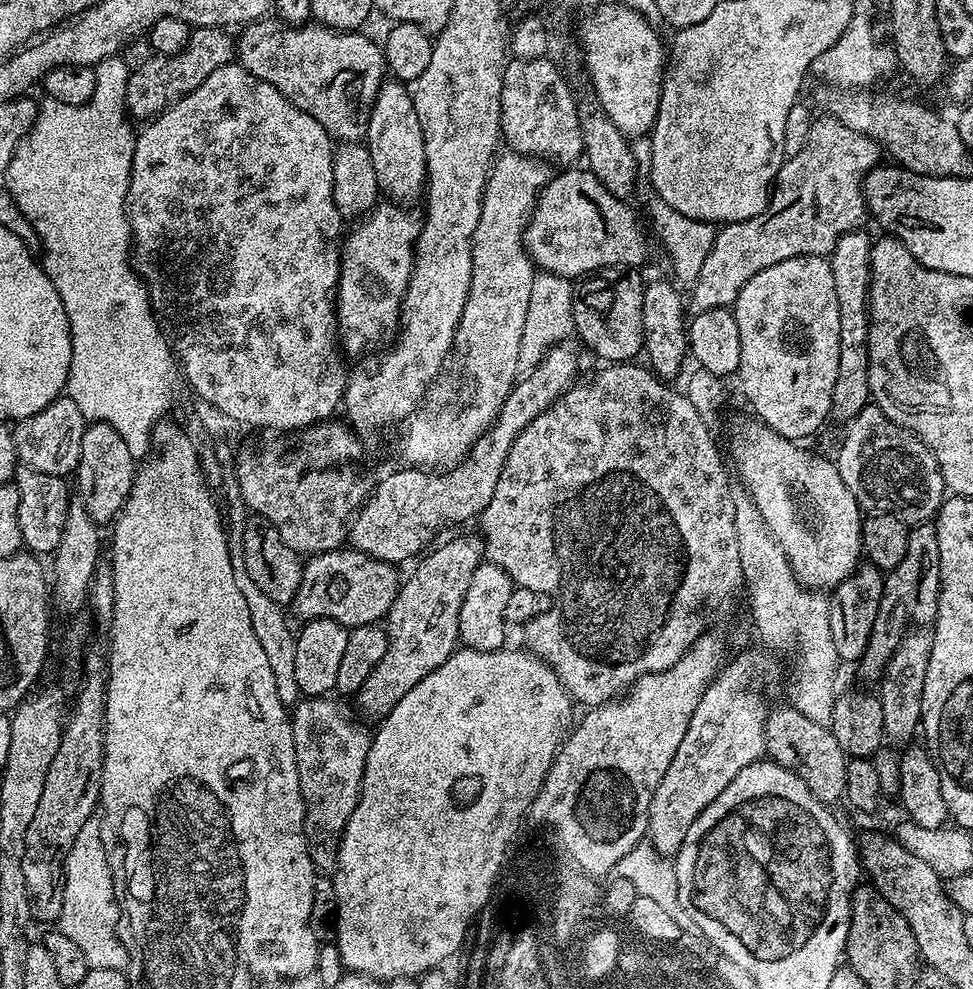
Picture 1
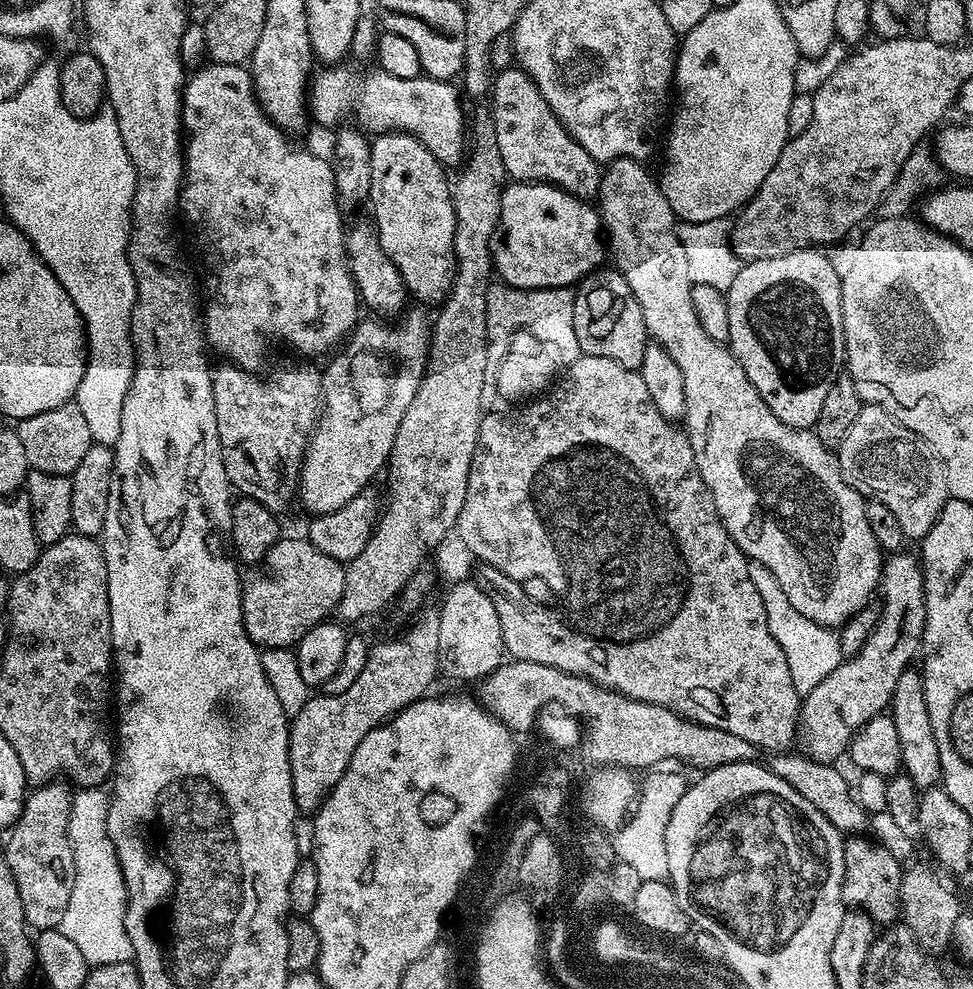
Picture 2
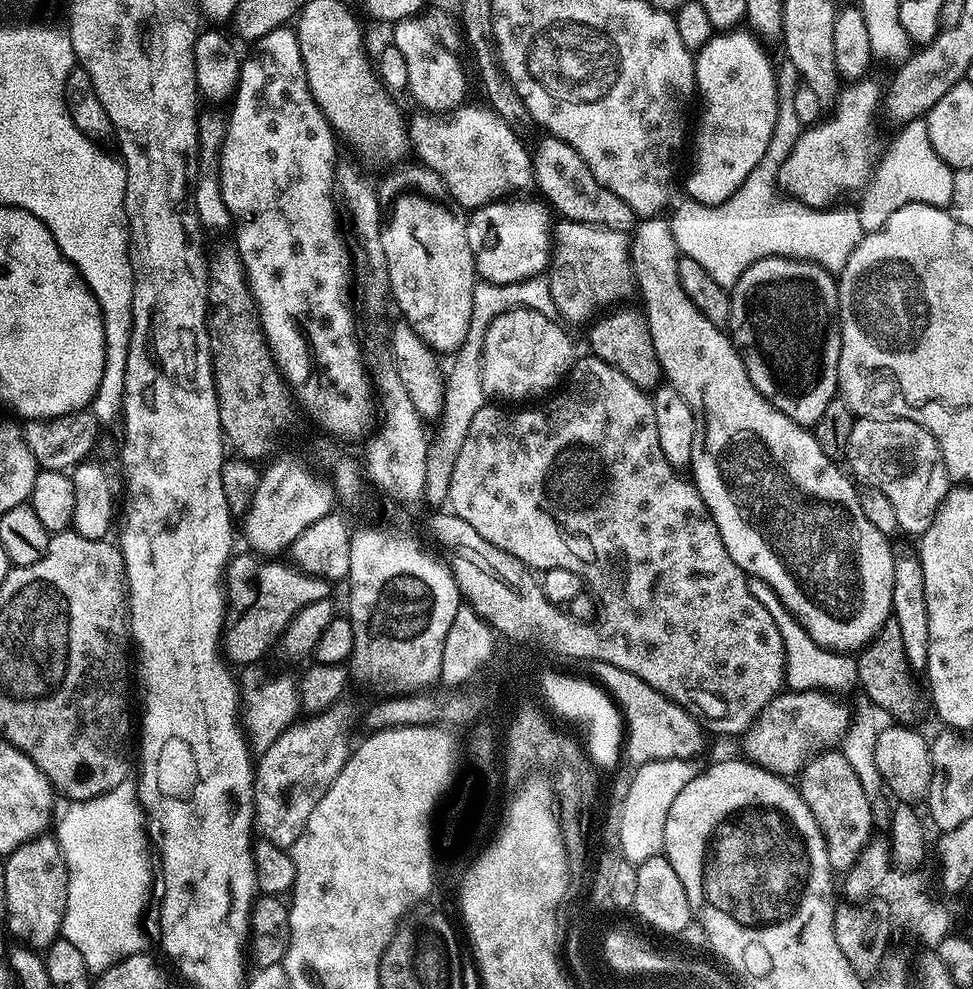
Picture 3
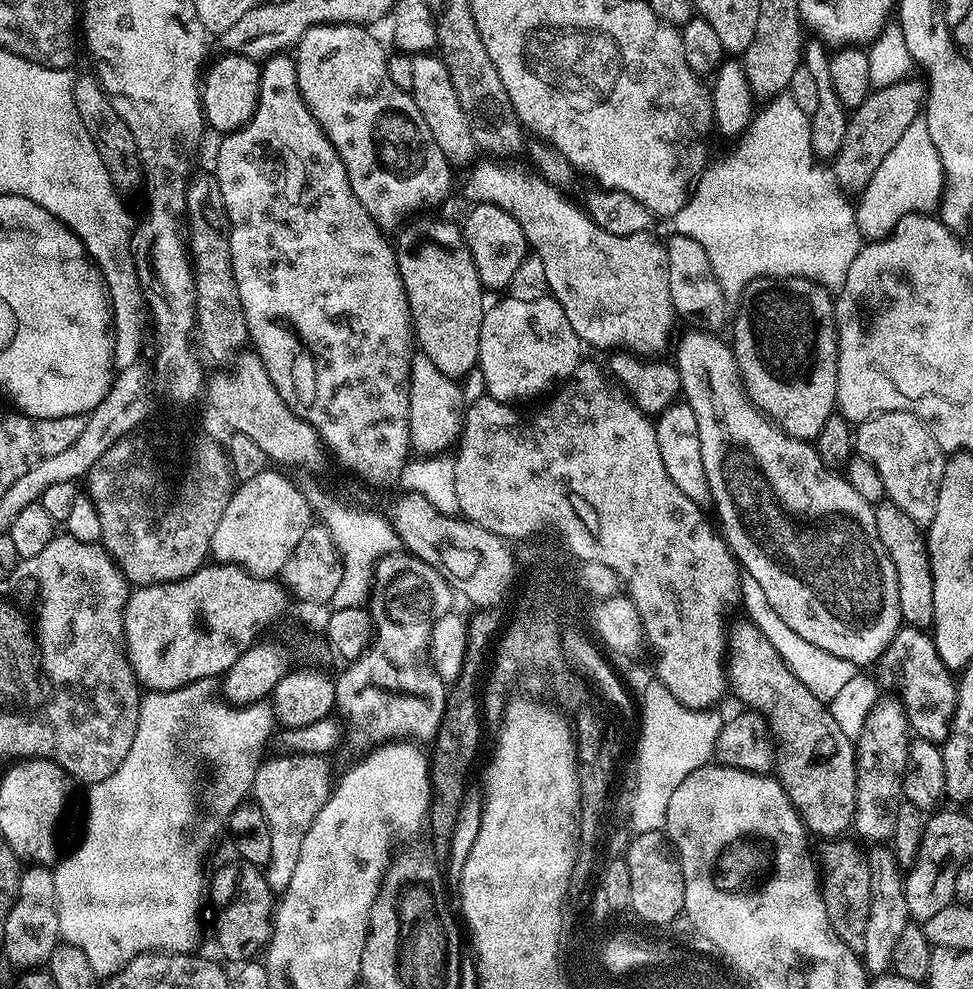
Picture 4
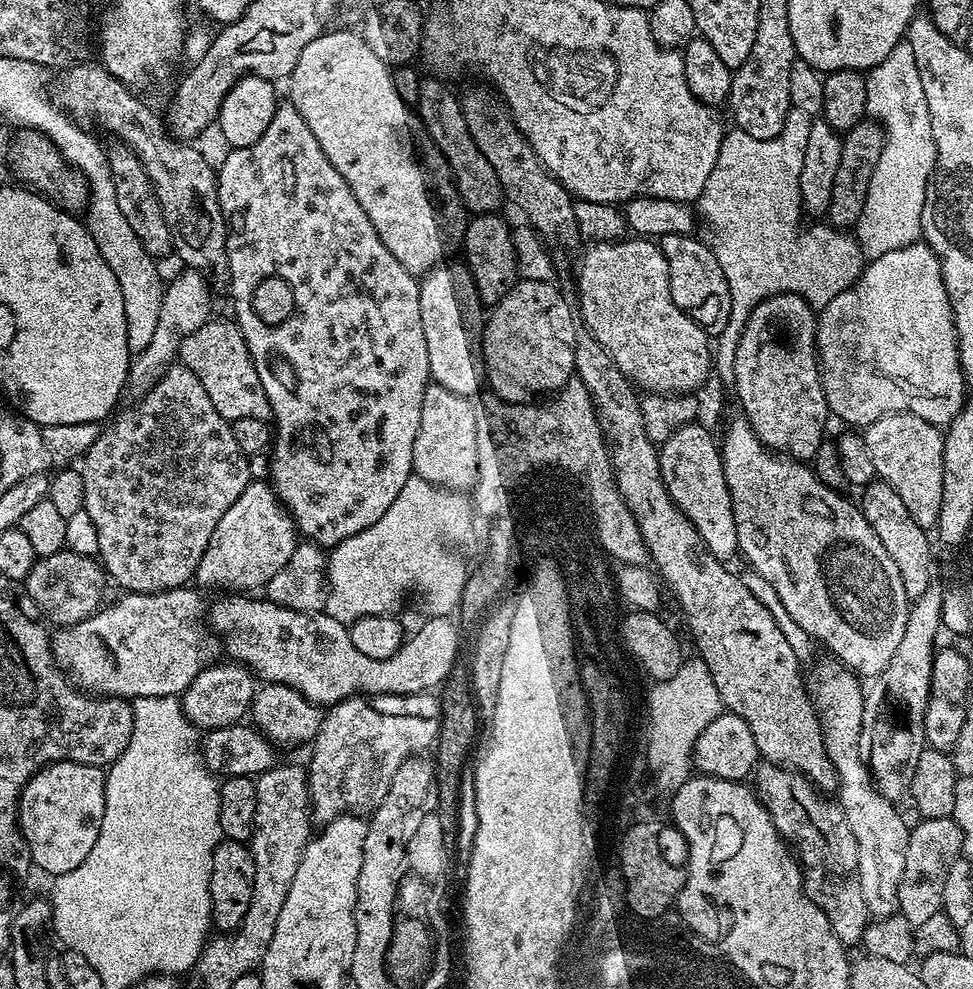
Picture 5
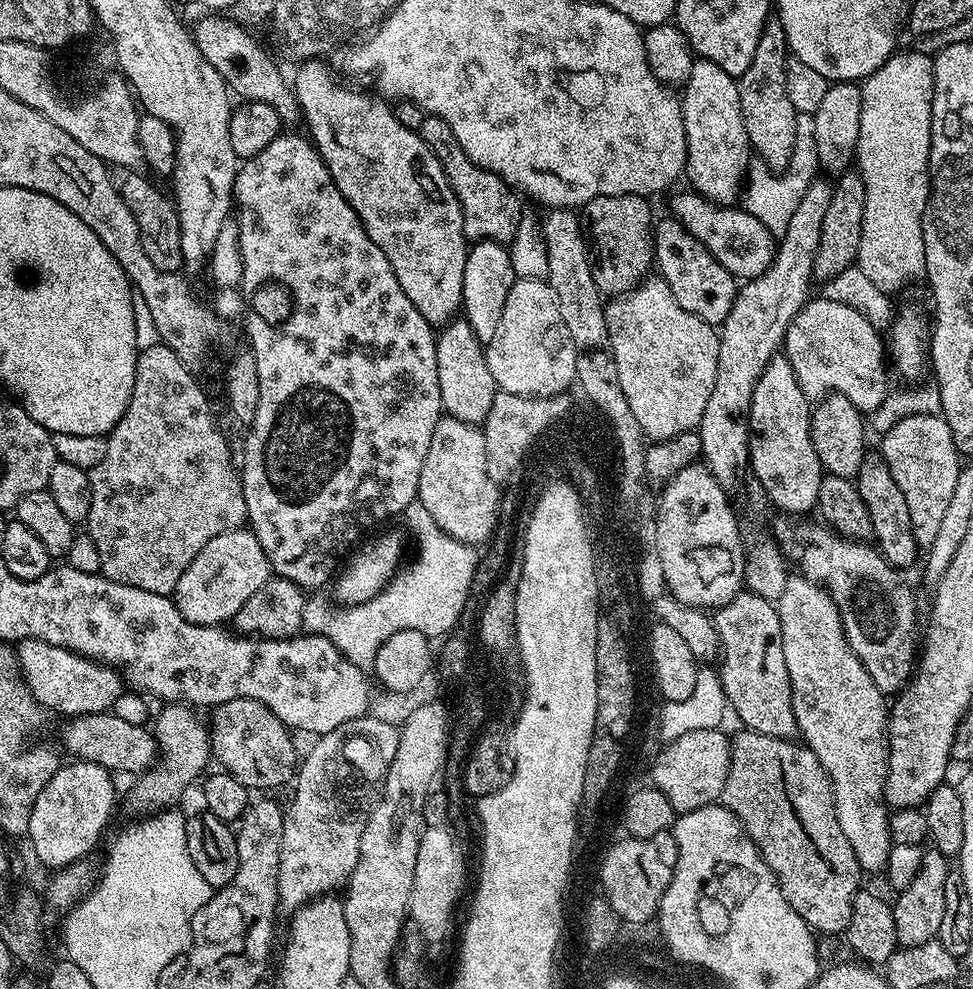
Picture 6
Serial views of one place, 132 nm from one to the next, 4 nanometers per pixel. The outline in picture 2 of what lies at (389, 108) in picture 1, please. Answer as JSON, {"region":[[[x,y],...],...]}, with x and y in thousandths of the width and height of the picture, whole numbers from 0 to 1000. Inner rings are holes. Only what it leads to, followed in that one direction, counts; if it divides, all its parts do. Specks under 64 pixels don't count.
{"region":[[[396,133],[387,137],[381,143],[382,155],[380,156],[380,192],[378,193],[377,205],[382,206],[382,218],[386,229],[386,235],[391,238],[393,245],[393,253],[397,253],[397,257],[401,261],[401,265],[405,265],[405,269],[409,269],[409,273],[415,282],[415,289],[419,292],[424,300],[429,299],[436,307],[451,308],[456,304],[462,292],[465,292],[465,280],[469,278],[469,258],[467,257],[467,233],[469,232],[469,217],[467,216],[467,208],[465,207],[465,192],[461,186],[457,167],[446,160],[446,156],[442,156],[442,152],[438,152],[438,148],[434,148],[434,144],[430,144],[430,140],[420,138],[418,133]]]}

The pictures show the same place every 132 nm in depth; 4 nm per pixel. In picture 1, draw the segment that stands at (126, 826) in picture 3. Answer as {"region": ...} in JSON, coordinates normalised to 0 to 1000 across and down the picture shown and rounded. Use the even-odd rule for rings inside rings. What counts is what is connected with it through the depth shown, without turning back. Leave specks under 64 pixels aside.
{"region":[[[99,823],[88,827],[88,832],[84,839],[80,839],[80,847],[76,847],[76,855],[72,855],[68,868],[66,907],[60,940],[70,946],[70,938],[78,938],[78,942],[86,946],[86,950],[76,952],[84,961],[84,965],[88,965],[88,973],[96,979],[103,979],[103,971],[123,971],[123,963],[132,963],[123,943],[125,923],[119,910],[115,881],[105,851],[105,828]]]}

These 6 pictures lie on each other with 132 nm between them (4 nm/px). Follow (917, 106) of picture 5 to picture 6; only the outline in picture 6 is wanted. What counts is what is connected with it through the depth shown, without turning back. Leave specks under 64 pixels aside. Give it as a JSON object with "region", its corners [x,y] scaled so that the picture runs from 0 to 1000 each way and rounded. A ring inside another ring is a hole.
{"region":[[[922,52],[884,90],[885,130],[878,166],[888,185],[890,204],[880,267],[898,289],[914,297],[950,279],[948,220],[956,193],[958,63],[959,58],[947,53]]]}

